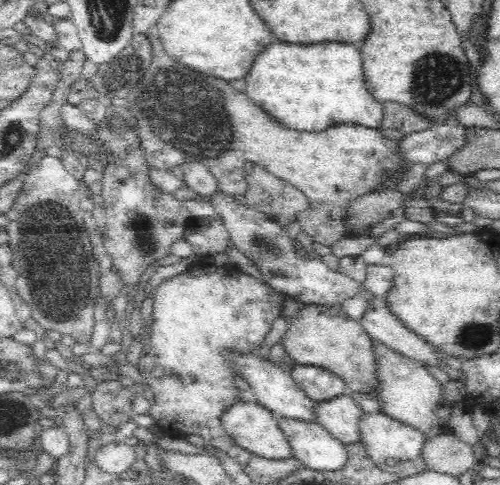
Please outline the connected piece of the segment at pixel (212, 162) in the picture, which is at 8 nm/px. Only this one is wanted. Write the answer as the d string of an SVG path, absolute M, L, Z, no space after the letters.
M155 32L149 37L153 46L151 67L144 77L134 85L127 95L128 111L136 118L140 127L140 146L149 167L165 171L174 171L175 165L183 161L198 161L213 173L220 191L228 195L245 193L243 167L246 162L260 164L274 177L282 179L300 189L310 200L310 208L297 214L296 221L300 225L300 237L304 241L322 243L331 247L344 238L352 238L350 234L349 207L354 199L376 191L398 191L404 181L406 169L412 165L402 154L401 143L389 139L376 129L361 126L332 127L323 133L298 132L286 129L264 111L244 93L234 91L226 81L214 77L206 77L193 69L186 68L172 60L163 49Z

